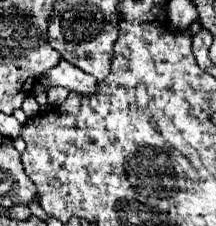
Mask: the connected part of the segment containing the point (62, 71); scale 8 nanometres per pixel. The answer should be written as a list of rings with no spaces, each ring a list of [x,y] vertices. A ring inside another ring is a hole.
[[[60,62],[58,66],[54,66],[52,70],[46,72],[46,76],[40,76],[40,82],[44,86],[64,86],[70,92],[78,92],[78,94],[96,94],[96,78],[92,78],[90,74],[84,74],[80,68],[72,66],[70,62]]]

